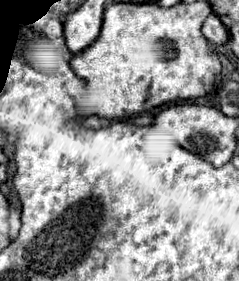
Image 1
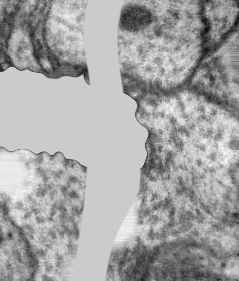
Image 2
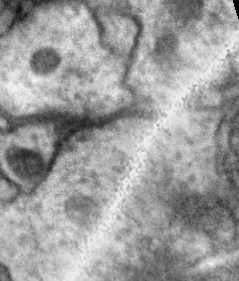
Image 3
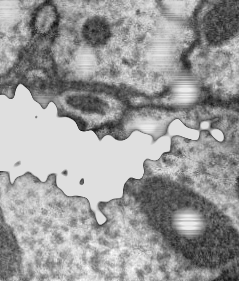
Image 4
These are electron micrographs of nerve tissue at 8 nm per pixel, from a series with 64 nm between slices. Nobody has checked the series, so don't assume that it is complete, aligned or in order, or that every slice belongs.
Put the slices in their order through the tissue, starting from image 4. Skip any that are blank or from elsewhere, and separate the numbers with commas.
4, 1, 3, 2

